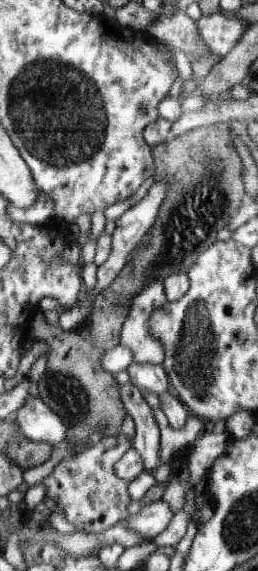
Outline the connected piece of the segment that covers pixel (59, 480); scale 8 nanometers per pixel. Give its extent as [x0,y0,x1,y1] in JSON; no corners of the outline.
[41,433,132,533]

